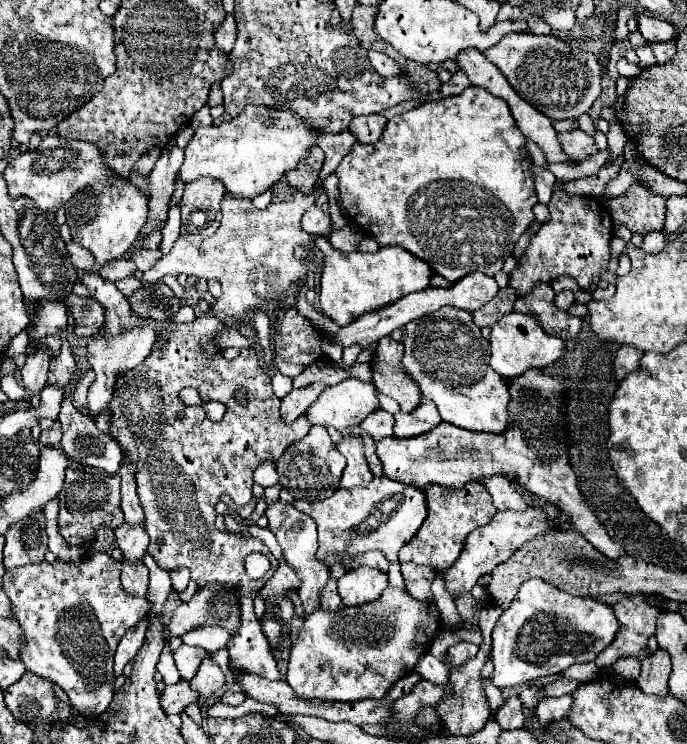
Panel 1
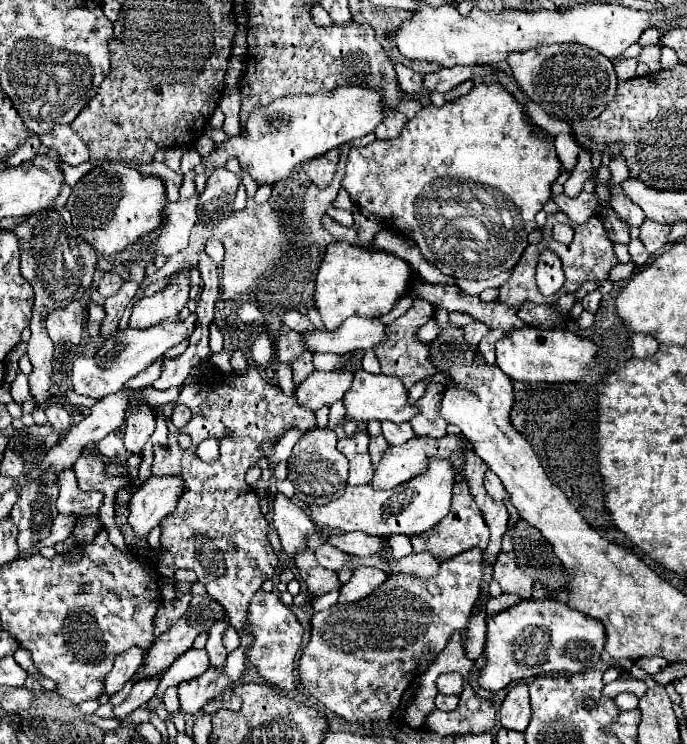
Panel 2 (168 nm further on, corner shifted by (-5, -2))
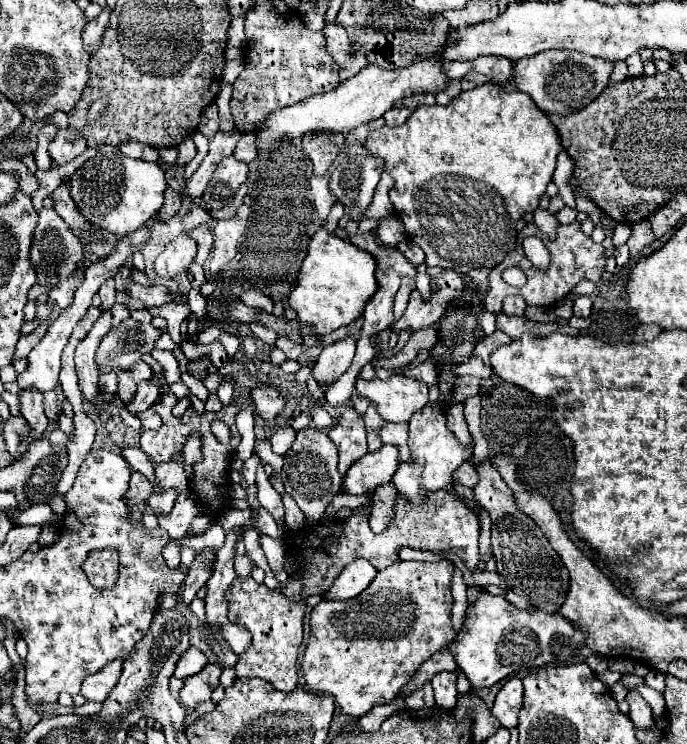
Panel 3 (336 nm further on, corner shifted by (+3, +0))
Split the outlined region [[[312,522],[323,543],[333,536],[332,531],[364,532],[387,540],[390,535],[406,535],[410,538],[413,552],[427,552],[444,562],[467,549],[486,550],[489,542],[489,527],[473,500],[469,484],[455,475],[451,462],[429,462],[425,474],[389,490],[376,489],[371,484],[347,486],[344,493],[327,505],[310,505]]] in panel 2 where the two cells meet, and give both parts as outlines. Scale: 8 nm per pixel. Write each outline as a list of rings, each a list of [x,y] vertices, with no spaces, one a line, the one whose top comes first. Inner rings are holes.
[[[433,459],[425,474],[413,477],[407,483],[389,490],[376,489],[371,484],[347,486],[340,497],[327,505],[310,505],[310,515],[323,543],[330,540],[334,529],[364,532],[368,536],[377,536],[384,540],[397,534],[412,538],[428,532],[450,512],[453,486],[457,479],[451,462]]]
[[[458,477],[453,486],[450,512],[428,532],[412,536],[410,542],[413,552],[430,553],[439,562],[452,559],[467,549],[482,548],[486,550],[489,542],[489,527],[485,525],[484,515],[480,512],[479,505],[473,500],[469,484],[463,477]]]

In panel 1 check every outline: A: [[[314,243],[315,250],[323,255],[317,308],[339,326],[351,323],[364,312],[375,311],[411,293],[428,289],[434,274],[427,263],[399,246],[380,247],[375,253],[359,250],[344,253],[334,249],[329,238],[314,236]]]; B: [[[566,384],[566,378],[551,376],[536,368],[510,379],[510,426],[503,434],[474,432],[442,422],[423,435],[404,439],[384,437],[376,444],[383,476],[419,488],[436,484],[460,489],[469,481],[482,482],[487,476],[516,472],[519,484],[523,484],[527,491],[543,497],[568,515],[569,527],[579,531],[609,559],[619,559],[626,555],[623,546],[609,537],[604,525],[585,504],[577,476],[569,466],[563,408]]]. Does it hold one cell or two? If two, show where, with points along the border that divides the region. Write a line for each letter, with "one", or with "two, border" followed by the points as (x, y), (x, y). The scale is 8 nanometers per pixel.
A: one
B: one

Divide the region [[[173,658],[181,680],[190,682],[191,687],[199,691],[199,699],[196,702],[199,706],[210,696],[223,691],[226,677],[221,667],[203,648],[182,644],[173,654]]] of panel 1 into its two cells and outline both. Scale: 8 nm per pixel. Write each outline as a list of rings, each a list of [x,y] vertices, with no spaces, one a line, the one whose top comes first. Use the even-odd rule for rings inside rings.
[[[182,644],[173,654],[176,670],[181,680],[191,682],[196,671],[199,669],[200,660],[204,658],[206,652],[201,647],[194,647]]]
[[[209,652],[200,660],[199,669],[191,679],[191,687],[199,691],[199,699],[196,702],[203,705],[210,696],[217,695],[223,691],[226,679],[221,667],[213,661]]]

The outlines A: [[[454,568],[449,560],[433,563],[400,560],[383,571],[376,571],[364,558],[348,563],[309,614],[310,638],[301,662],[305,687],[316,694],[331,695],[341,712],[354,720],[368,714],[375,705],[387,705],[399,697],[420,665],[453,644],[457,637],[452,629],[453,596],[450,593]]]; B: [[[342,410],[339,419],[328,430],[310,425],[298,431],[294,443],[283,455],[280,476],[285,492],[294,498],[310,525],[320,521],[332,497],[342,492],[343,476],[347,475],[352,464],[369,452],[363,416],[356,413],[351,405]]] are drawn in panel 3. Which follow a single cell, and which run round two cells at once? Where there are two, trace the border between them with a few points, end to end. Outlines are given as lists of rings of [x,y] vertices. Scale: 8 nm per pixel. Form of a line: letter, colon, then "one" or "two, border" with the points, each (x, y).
A: two, border (378, 571), (368, 586), (356, 596), (346, 599), (323, 600)
B: two, border (326, 430), (327, 436), (337, 450), (337, 471), (342, 476)

